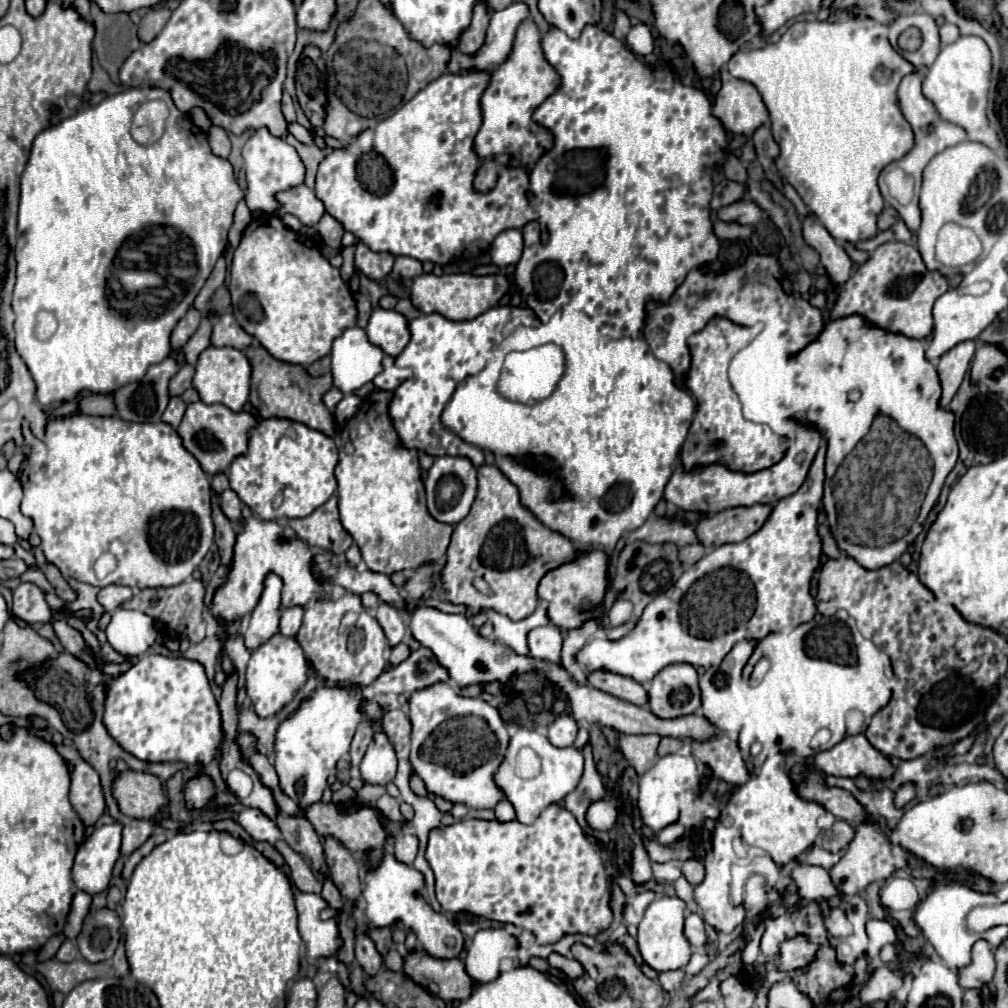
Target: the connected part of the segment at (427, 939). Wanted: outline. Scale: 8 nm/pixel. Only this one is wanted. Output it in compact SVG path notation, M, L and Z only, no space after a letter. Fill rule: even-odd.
M386 853L384 859L376 869L368 869L366 873L366 887L362 891L362 897L368 903L366 915L370 925L374 927L390 927L394 921L400 921L404 929L412 929L428 955L436 959L452 959L458 957L462 951L462 933L456 925L452 925L442 913L436 913L422 895L424 889L424 877L414 869L400 861L396 861L394 855ZM448 939L454 939L456 945L448 947Z

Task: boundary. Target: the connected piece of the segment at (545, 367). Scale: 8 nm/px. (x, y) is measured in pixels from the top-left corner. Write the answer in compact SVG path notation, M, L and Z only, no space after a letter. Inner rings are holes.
M552 343L534 347L530 351L520 351L520 353L514 351L514 353L506 355L504 371L500 377L500 393L508 395L508 399L516 399L520 403L536 403L540 399L546 399L554 391L562 373L564 373L564 355Z

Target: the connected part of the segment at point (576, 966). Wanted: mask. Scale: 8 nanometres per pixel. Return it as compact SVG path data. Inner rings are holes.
M552 953L552 955L548 957L548 963L550 963L554 969L562 971L568 979L578 979L578 977L584 973L584 969L580 967L580 963L578 963L576 959L568 959L568 957L562 957L562 955L558 955L558 953Z

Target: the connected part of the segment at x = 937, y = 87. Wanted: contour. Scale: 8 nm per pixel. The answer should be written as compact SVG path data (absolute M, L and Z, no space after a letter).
M962 35L954 43L944 45L940 49L940 55L936 57L934 65L928 69L928 75L922 83L922 93L936 105L938 113L944 119L964 127L968 139L980 141L994 149L1000 141L986 119L986 91L990 85L990 61L992 61L990 49L984 43L984 39Z

